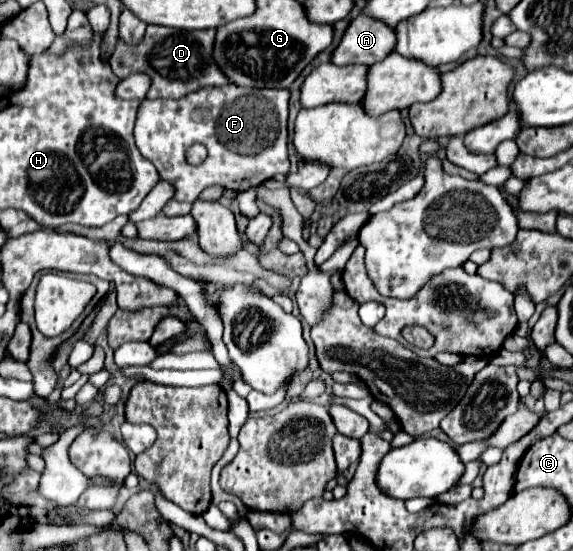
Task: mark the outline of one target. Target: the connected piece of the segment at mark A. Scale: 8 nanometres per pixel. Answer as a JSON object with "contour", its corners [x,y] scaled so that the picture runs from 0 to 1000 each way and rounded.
{"contour":[[[623,29],[606,47],[592,83],[581,91],[578,113],[588,120],[606,116],[647,120],[668,109],[682,94],[682,83],[689,83],[686,51],[661,36]]]}

